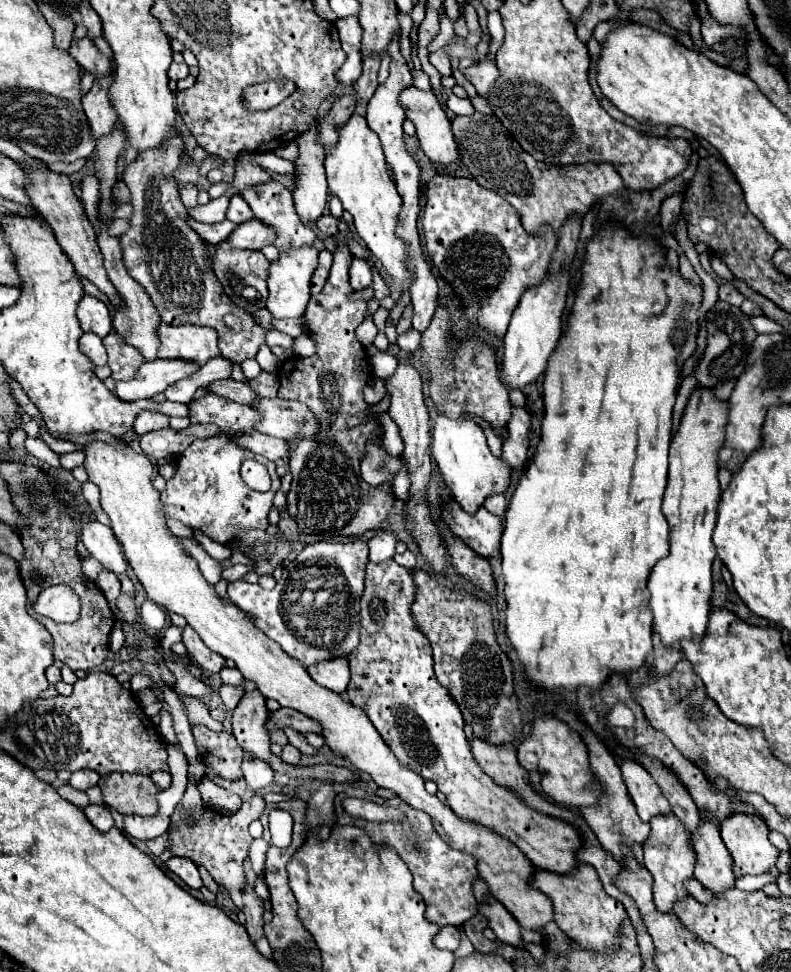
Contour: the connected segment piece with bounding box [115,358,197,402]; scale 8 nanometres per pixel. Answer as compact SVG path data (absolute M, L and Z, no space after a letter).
M157 358L153 362L145 362L133 380L117 382L115 394L127 402L139 398L153 398L155 394L165 392L171 384L189 378L195 372L195 364L187 364L187 360Z

